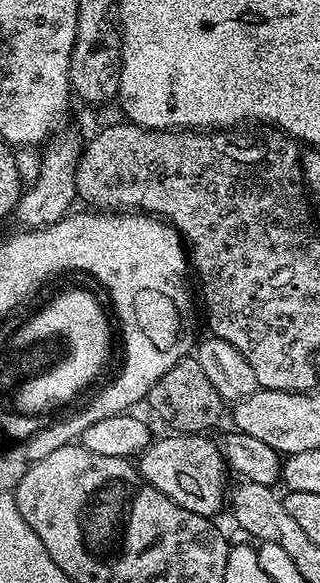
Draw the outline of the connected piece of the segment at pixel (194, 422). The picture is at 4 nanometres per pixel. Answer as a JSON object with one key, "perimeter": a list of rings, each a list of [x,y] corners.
{"perimeter":[[[194,358],[181,359],[165,370],[165,374],[161,374],[161,378],[157,378],[157,382],[145,394],[145,404],[171,427],[168,429],[179,434],[210,433],[210,428],[225,416],[225,401],[221,394],[217,394],[217,386],[209,382],[205,370],[201,370]]]}

